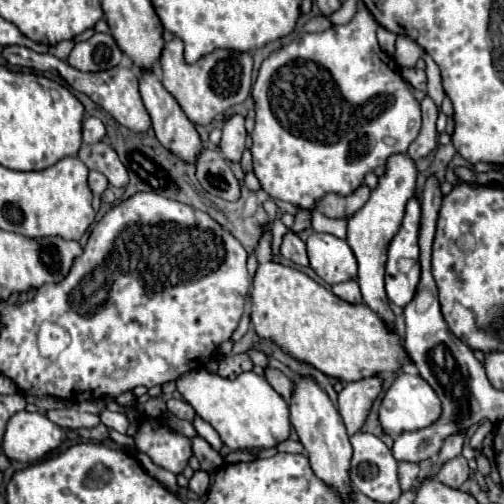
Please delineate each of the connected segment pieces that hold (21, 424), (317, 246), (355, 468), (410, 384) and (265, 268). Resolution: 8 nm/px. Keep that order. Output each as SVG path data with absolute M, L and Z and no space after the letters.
M19 411L5 429L3 451L19 463L37 463L67 439L67 431L45 419L43 413Z
M311 233L305 241L311 269L329 285L357 277L357 261L351 247L329 233Z
M357 433L351 437L353 445L353 457L351 457L351 471L349 479L353 483L355 491L361 491L363 495L379 501L379 503L393 503L401 495L399 477L397 477L397 459L393 457L391 449L375 435L371 433Z
M401 373L395 377L393 385L387 389L379 407L379 423L383 427L383 433L391 437L429 427L433 419L439 419L439 415L441 415L441 401L437 399L429 383L425 383L425 379L421 379L419 375L407 375L407 373Z
M269 233L261 239L257 249L259 249L257 251L259 267L257 267L253 285L251 285L251 319L253 319L255 331L261 337L275 341L291 357L307 361L313 367L317 367L319 371L323 371L325 375L337 377L341 381L359 381L359 379L375 377L385 371L397 373L403 367L403 363L409 361L401 335L395 333L393 329L389 329L387 323L375 311L371 311L365 303L351 305L351 303L339 299L337 295L333 295L327 287L313 281L307 273L273 263Z

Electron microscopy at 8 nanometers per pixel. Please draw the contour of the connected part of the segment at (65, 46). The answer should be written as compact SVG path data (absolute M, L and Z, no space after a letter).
M73 40L62 41L57 45L50 46L49 52L60 59L67 59L71 50L73 49L75 42Z

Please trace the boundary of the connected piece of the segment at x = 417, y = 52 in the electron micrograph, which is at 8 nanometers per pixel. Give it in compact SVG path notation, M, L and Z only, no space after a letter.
M399 35L395 43L395 61L399 67L415 67L417 59L423 55L423 49L409 37Z

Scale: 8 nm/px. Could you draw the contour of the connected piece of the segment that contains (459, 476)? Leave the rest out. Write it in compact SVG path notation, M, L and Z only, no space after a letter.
M455 457L455 459L447 461L441 467L441 471L437 473L437 481L447 487L453 487L453 489L459 489L461 483L467 479L469 479L469 465L467 465L465 457Z

